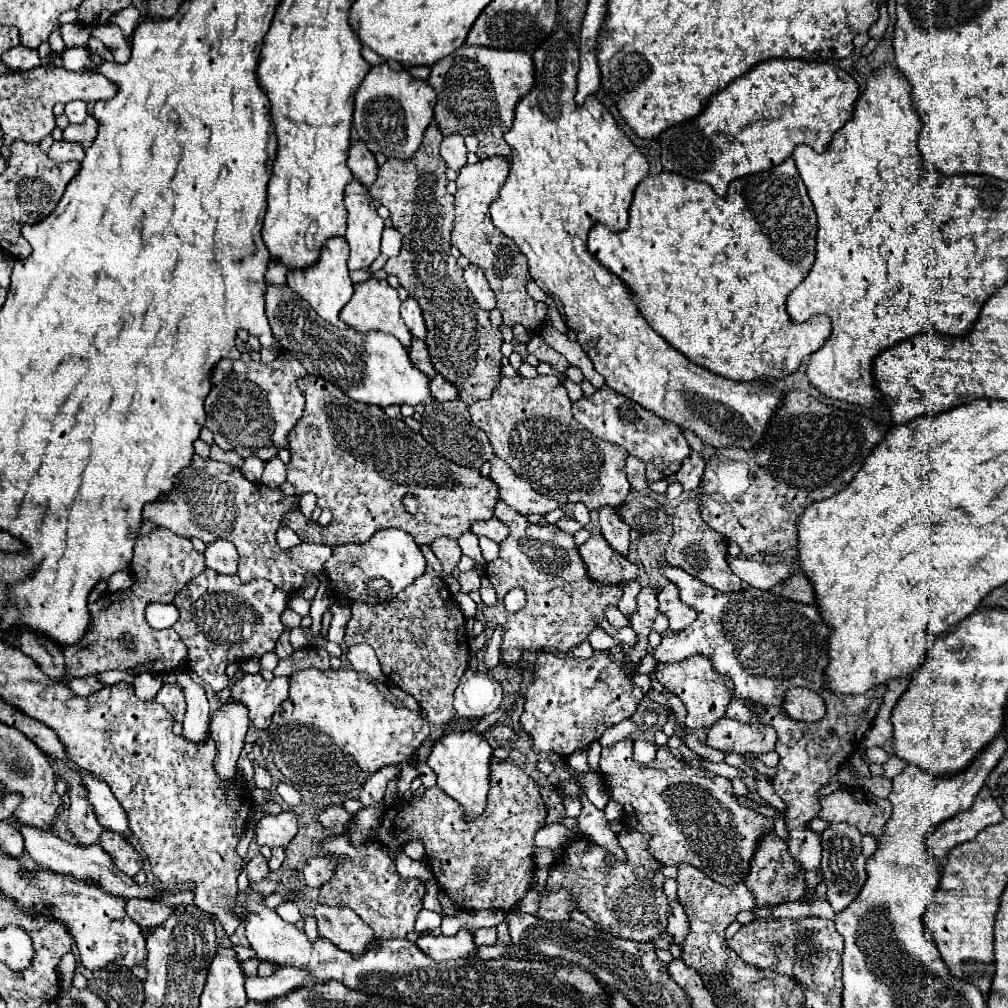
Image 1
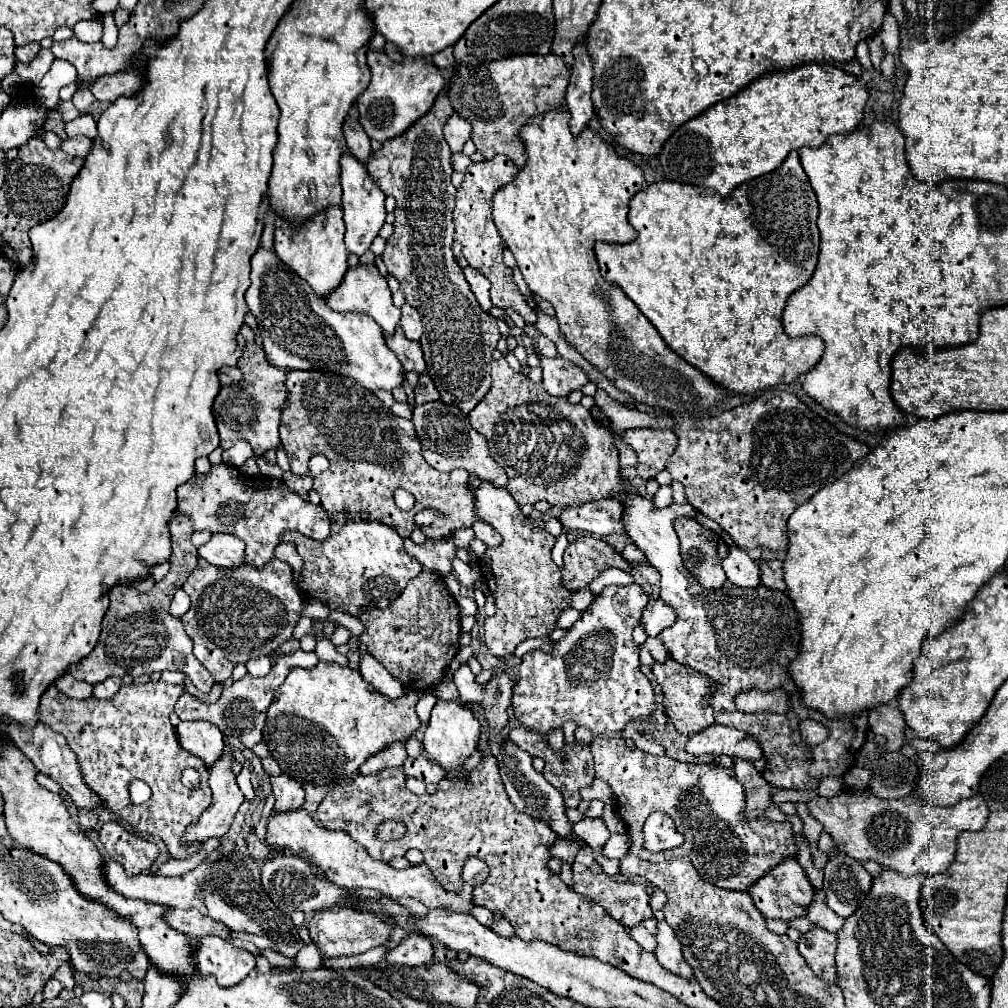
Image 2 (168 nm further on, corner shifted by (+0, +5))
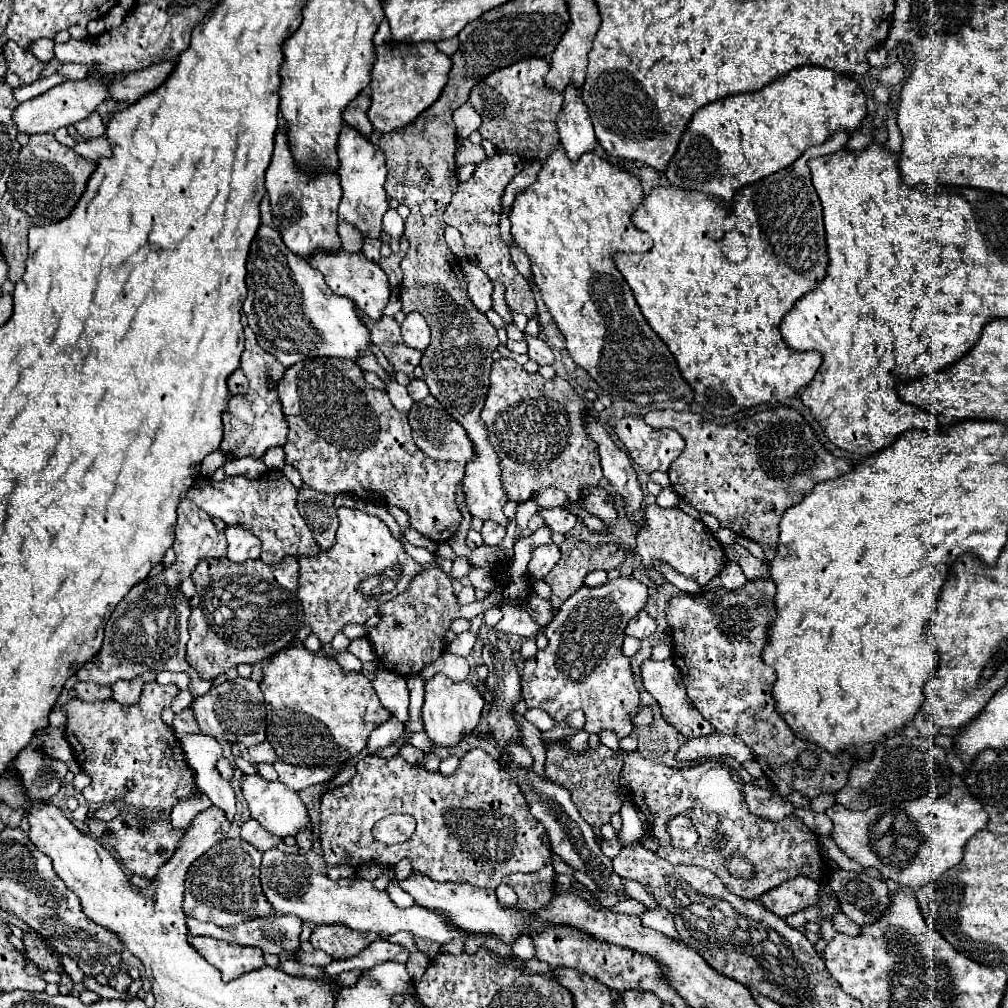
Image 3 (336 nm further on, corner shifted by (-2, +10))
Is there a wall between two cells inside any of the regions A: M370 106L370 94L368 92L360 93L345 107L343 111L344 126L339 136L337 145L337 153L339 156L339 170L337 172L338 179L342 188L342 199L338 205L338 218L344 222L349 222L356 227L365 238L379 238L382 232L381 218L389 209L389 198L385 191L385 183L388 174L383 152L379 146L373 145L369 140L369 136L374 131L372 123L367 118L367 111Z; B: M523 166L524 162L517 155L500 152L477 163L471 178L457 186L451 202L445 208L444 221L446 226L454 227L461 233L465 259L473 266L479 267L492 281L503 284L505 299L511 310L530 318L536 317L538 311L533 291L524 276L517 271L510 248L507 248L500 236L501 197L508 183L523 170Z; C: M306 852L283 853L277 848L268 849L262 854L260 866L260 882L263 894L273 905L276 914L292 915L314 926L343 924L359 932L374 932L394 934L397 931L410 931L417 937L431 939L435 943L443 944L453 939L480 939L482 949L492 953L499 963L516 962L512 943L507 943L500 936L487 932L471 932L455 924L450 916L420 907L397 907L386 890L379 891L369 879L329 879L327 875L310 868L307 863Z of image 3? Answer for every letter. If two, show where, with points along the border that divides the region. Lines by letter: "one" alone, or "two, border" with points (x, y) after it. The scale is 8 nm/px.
A: two, border (344, 124), (346, 123), (355, 128), (367, 138)
B: one
C: one

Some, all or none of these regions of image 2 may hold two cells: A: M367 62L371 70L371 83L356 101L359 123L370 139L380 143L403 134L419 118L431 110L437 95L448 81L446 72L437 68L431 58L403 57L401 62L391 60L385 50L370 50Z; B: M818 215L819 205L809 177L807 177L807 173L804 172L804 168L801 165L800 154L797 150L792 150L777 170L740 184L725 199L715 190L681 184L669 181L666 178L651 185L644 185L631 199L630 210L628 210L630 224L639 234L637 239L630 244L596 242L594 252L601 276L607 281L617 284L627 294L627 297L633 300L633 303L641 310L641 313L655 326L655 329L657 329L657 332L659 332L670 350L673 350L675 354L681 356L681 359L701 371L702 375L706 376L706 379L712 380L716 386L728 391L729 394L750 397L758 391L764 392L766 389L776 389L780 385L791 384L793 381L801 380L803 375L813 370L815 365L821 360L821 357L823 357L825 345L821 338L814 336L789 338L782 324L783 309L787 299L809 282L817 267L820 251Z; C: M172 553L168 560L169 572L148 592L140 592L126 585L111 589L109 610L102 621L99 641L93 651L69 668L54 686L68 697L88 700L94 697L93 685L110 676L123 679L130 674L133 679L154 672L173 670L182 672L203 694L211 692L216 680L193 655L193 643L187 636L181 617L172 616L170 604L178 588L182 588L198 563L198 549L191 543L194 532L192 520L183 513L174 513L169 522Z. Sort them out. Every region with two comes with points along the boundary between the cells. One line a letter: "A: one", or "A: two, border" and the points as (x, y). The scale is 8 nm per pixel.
A: one
B: one
C: two, border (68, 673), (75, 679), (92, 685)

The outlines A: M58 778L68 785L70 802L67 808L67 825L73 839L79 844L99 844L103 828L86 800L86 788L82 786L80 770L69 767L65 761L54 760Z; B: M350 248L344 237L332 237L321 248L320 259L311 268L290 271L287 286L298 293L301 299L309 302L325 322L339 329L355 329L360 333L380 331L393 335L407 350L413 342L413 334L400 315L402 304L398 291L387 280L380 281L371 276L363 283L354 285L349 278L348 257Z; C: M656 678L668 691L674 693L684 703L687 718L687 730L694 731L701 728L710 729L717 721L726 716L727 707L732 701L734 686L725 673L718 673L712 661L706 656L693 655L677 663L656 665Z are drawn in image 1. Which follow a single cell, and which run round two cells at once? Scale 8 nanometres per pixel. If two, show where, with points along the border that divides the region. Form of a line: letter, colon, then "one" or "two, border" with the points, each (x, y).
A: one
B: two, border (354, 285), (352, 295), (338, 313), (338, 316), (350, 327)
C: one

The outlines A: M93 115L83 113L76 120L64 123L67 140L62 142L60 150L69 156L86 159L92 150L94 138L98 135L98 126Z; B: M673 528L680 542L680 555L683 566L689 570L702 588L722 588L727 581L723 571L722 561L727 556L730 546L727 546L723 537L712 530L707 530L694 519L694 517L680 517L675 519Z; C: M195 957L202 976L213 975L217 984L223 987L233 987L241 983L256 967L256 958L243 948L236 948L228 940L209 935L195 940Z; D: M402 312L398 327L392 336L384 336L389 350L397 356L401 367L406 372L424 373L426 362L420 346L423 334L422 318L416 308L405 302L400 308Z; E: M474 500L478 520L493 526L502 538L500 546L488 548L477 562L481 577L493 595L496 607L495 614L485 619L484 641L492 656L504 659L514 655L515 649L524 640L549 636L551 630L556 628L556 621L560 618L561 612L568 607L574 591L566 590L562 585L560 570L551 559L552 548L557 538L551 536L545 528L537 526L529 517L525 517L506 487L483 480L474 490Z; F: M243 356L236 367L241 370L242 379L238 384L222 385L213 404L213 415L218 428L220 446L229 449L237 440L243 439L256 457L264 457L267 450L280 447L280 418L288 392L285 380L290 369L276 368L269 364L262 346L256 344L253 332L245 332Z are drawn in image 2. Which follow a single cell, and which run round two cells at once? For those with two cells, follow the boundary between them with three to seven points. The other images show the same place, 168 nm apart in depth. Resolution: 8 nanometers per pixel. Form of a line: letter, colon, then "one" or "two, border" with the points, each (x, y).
A: two, border (67, 137), (82, 134), (91, 141)
B: one
C: one
D: two, border (399, 326), (399, 329), (408, 339), (419, 341)
E: one
F: one

